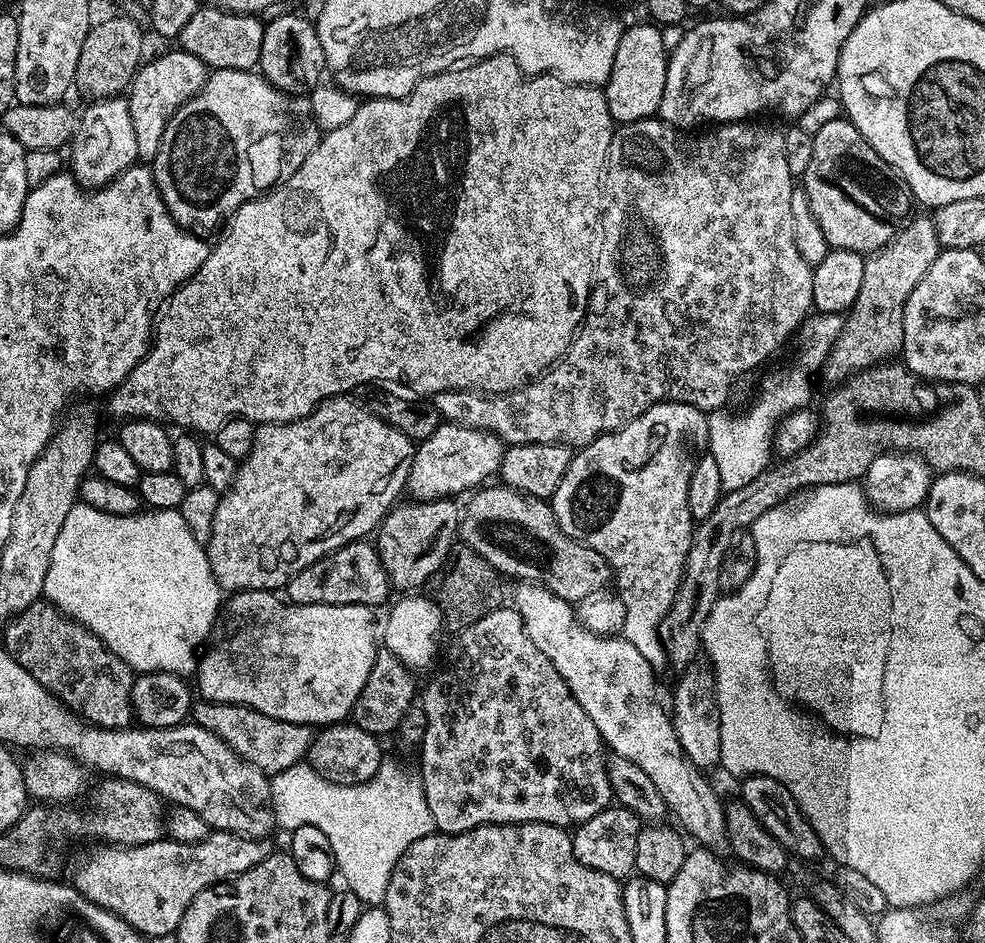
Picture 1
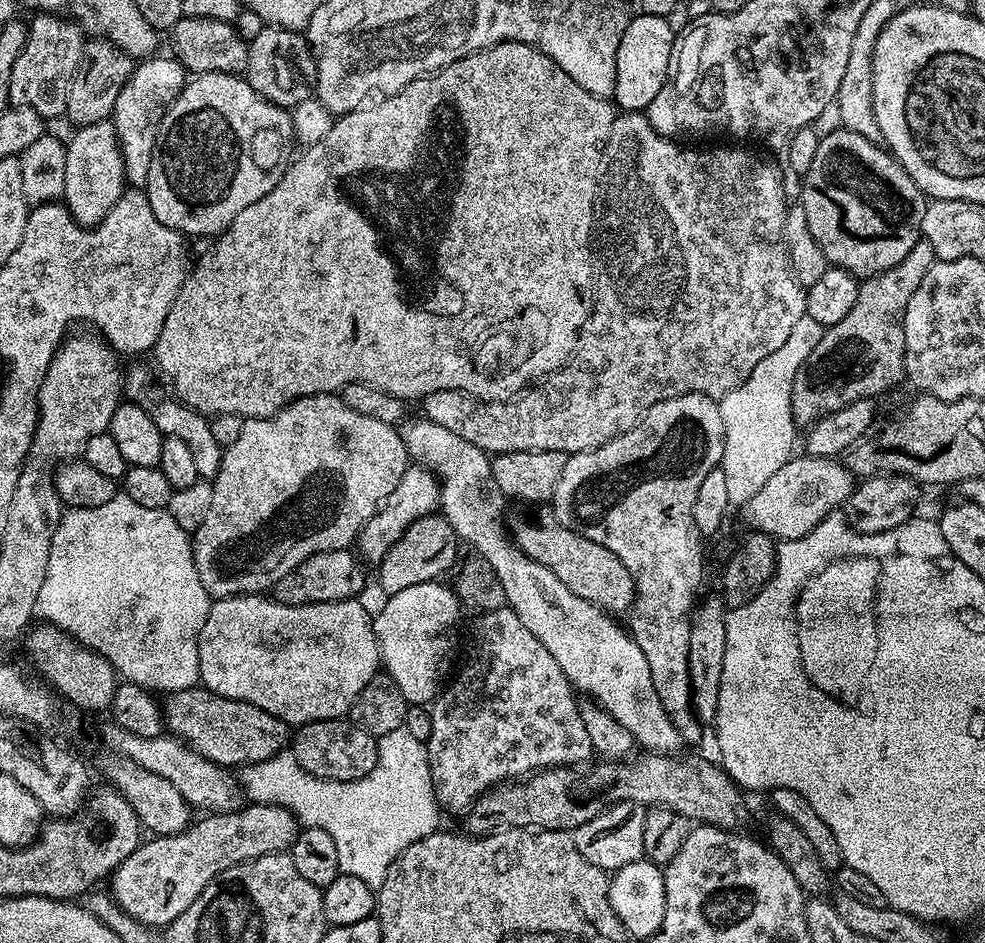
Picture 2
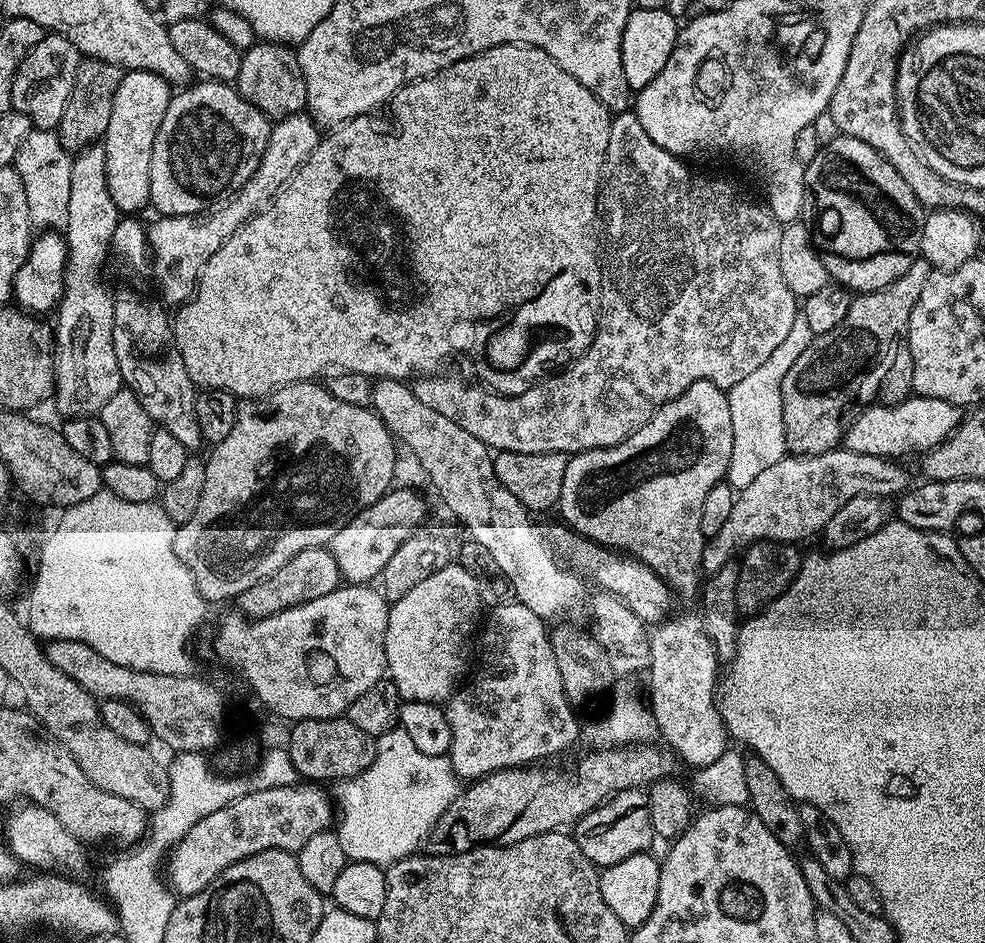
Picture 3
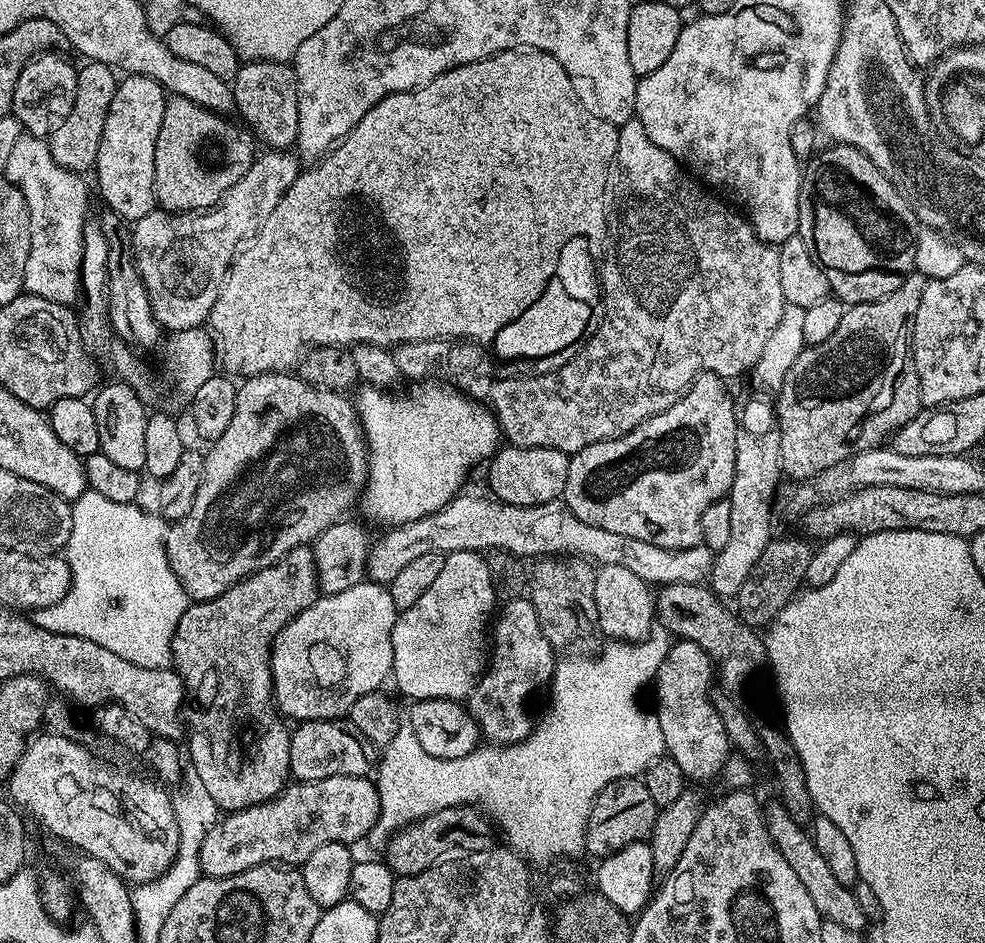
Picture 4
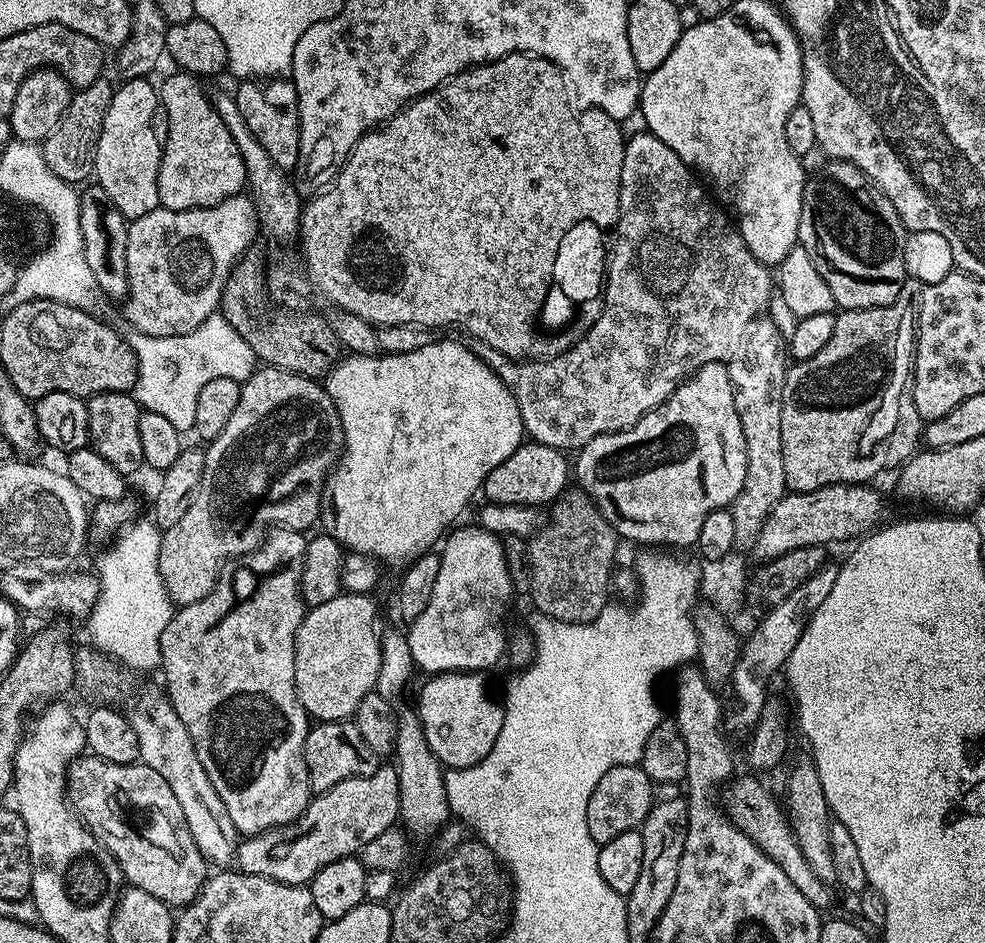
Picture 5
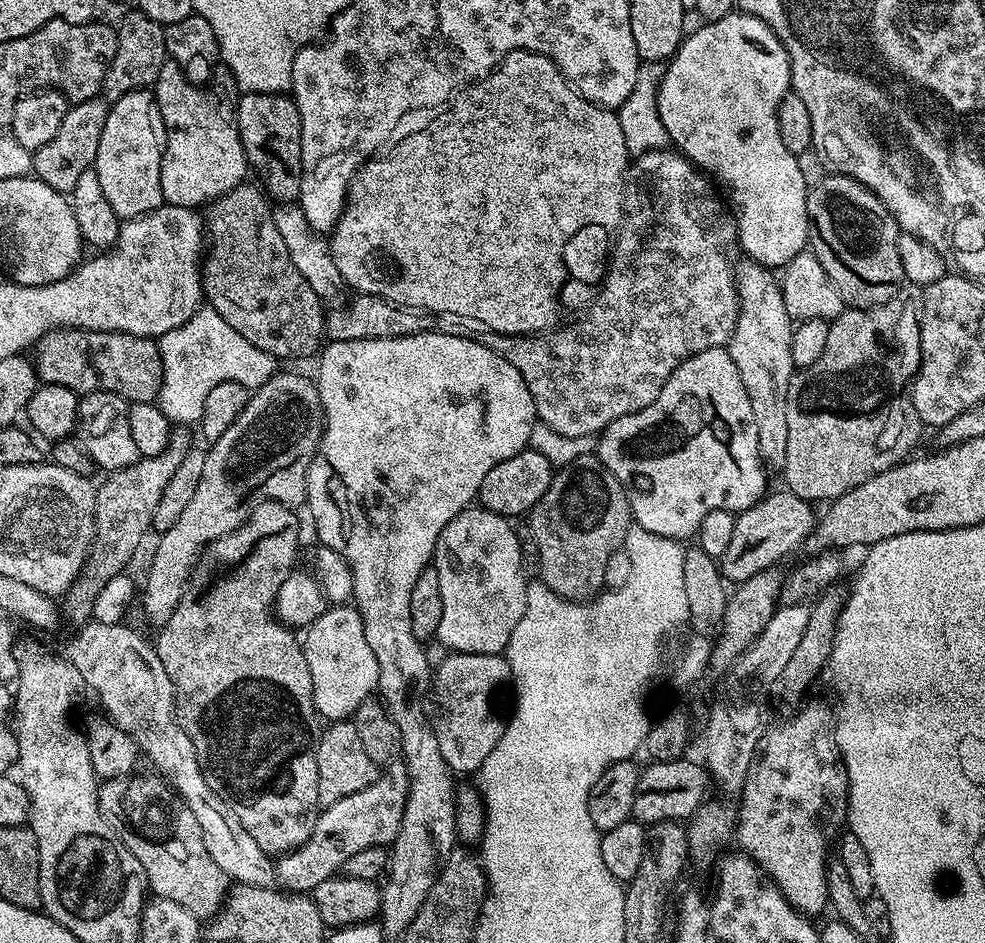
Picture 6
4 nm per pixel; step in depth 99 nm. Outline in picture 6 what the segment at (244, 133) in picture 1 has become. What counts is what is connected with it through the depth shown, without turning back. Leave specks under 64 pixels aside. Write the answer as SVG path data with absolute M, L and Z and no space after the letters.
M168 58L154 85L158 110L168 131L162 158L162 194L164 204L199 209L245 183L250 165L238 130L234 96L232 100L220 84L203 92L187 78L185 69Z

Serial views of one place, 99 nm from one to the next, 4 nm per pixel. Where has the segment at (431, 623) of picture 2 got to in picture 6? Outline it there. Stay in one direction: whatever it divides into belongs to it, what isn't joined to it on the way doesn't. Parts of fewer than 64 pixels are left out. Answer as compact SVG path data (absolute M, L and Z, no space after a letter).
M469 506L463 512L459 512L449 524L438 534L436 551L434 553L434 567L438 570L438 586L442 590L442 618L438 622L438 630L435 639L445 645L448 652L465 652L466 654L501 654L507 649L510 642L510 634L514 634L514 626L522 622L522 614L526 610L526 598L528 597L529 581L524 580L524 556L520 553L520 540L516 532L511 528L505 517L494 514L490 510L479 506Z

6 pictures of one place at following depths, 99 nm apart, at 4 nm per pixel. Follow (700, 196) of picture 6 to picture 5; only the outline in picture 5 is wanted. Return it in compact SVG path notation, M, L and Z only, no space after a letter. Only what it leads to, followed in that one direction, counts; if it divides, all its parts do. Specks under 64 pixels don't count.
M653 132L629 135L622 158L616 241L611 241L606 256L604 308L594 326L570 350L546 360L513 362L498 350L483 349L484 363L500 375L514 394L525 433L535 443L579 450L602 434L621 432L666 402L677 384L702 365L731 361L741 351L748 329L774 295L774 276L769 265L750 254L739 227L706 188L704 193L703 187L692 169Z

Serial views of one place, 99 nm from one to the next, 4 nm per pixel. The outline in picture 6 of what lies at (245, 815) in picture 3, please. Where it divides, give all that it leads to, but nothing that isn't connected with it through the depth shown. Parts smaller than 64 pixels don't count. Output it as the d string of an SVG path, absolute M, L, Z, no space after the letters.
M393 762L370 786L358 790L358 794L338 798L338 802L327 805L317 815L310 838L275 861L277 881L289 892L310 894L318 882L326 882L326 878L337 875L346 858L358 854L358 850L366 850L366 846L383 848L391 845L400 829L407 801L408 768L403 762Z

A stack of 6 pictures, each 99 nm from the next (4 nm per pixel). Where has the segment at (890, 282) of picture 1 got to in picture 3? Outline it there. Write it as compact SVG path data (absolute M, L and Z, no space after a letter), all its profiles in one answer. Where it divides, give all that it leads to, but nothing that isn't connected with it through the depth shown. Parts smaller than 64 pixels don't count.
M923 258L913 259L910 270L902 278L898 278L890 286L886 286L877 292L862 292L853 299L850 310L846 313L846 318L842 318L842 322L838 322L838 326L834 326L834 330L830 330L826 334L815 337L810 346L806 346L806 350L802 350L802 354L798 357L798 362L794 362L794 366L790 366L786 378L780 387L782 394L782 440L788 443L787 451L797 456L813 456L814 454L822 454L830 452L833 448L841 447L844 433L846 431L846 419L844 415L851 410L855 404L859 406L871 406L882 397L885 404L897 404L900 400L907 400L912 392L912 359L910 358L910 346L908 345L908 323L910 322L910 314L914 310L914 302L918 302L918 294L922 294L922 286L926 286L926 278L930 271L930 265Z

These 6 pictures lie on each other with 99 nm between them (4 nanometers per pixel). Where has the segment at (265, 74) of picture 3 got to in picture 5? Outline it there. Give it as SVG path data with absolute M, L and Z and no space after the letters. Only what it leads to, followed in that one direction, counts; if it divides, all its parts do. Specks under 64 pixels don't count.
M257 78L243 81L240 89L234 92L238 110L242 110L242 118L246 118L246 126L250 126L250 134L262 142L266 154L274 158L279 168L292 170L301 163L300 155L300 111L298 110L298 94L288 78Z

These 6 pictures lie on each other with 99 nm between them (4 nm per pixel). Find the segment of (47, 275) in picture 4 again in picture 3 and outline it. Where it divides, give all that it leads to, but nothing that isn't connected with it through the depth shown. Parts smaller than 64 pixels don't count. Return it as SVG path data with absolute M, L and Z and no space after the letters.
M32 129L18 148L12 166L19 174L26 191L27 208L33 227L56 230L63 227L69 216L71 153L61 144L53 129Z

